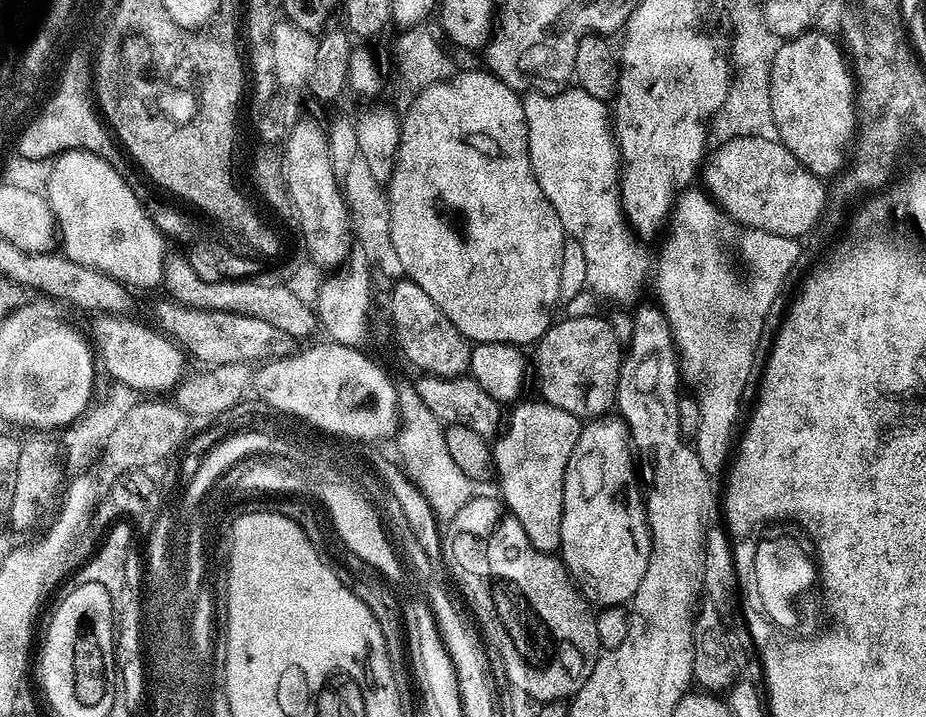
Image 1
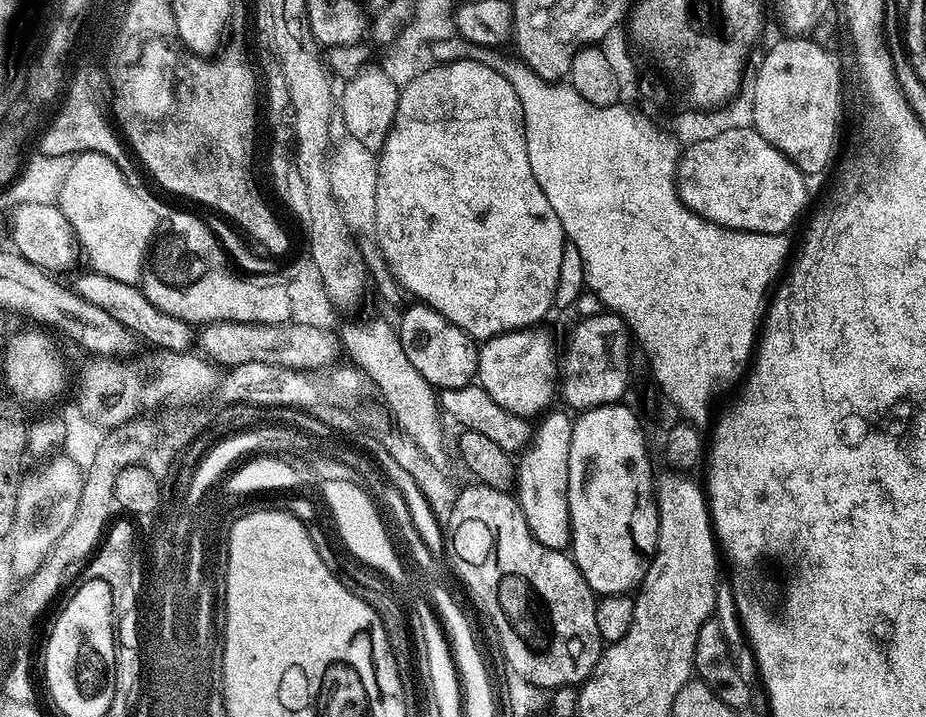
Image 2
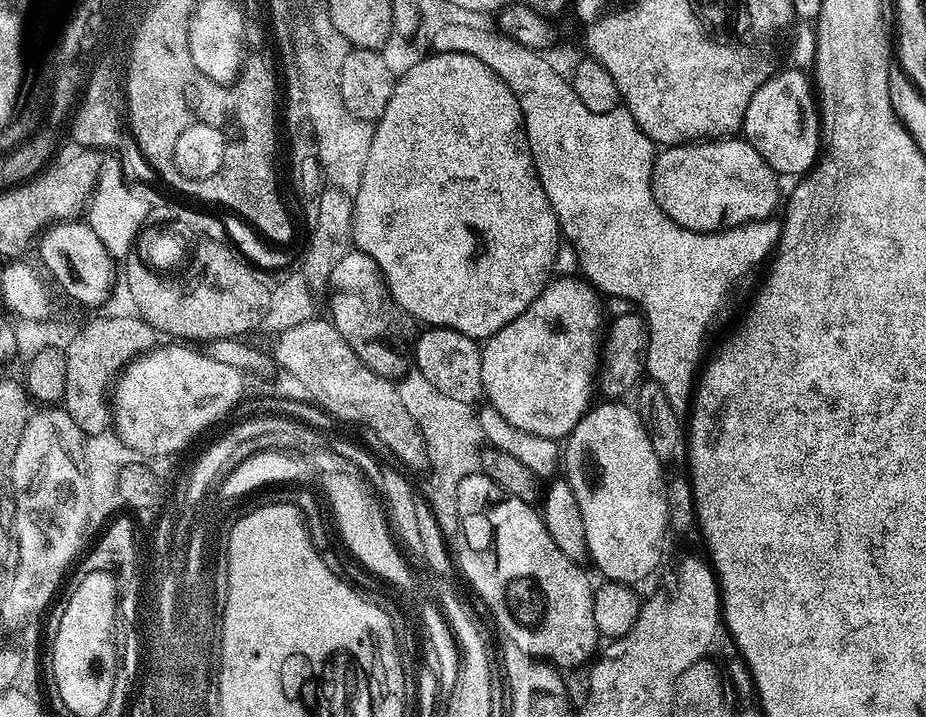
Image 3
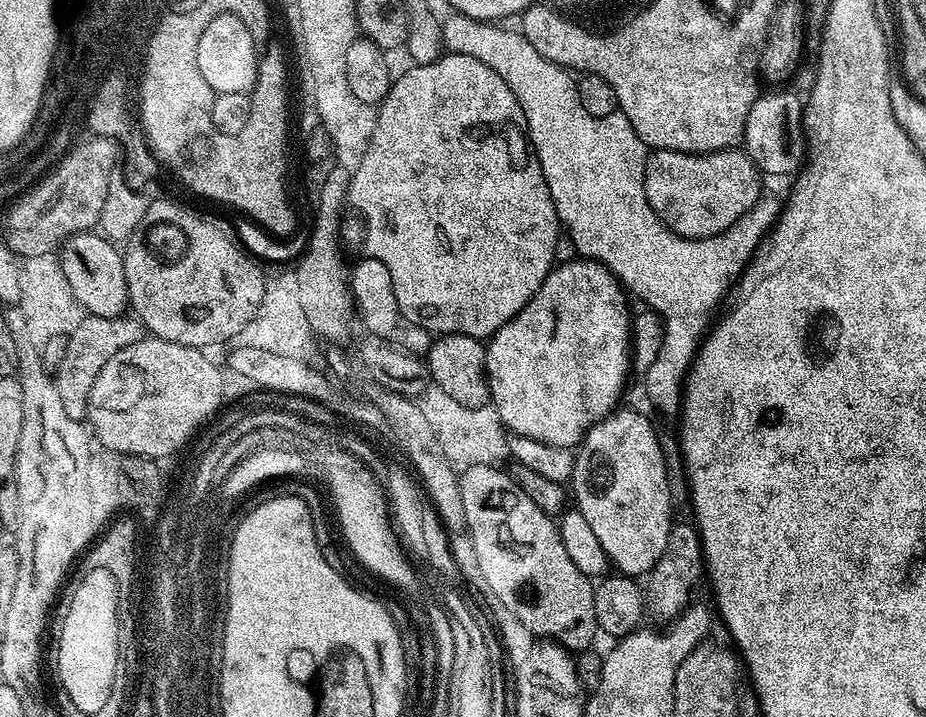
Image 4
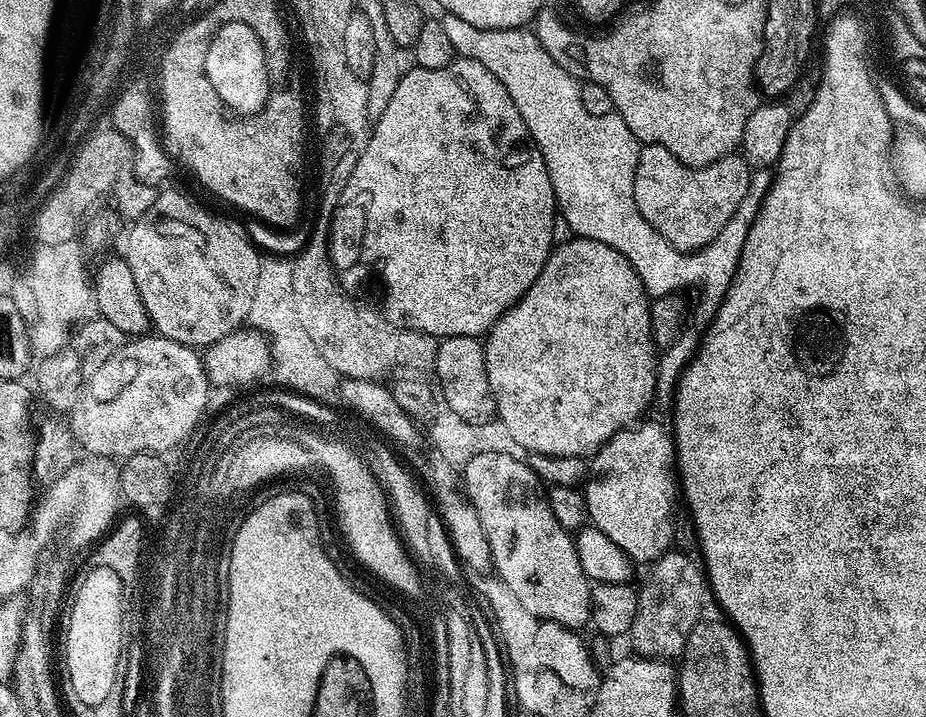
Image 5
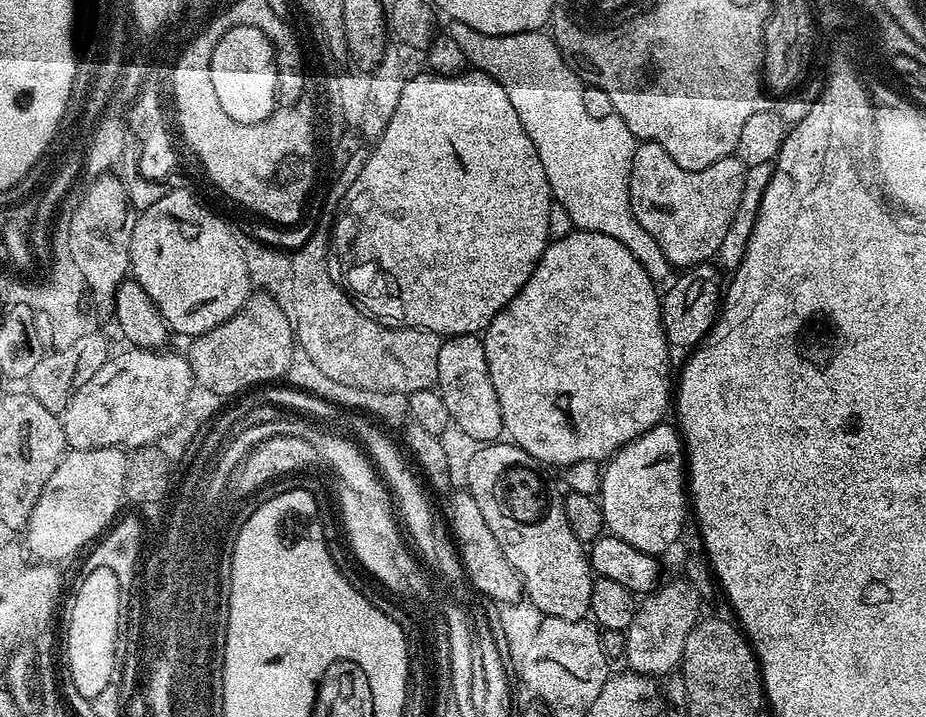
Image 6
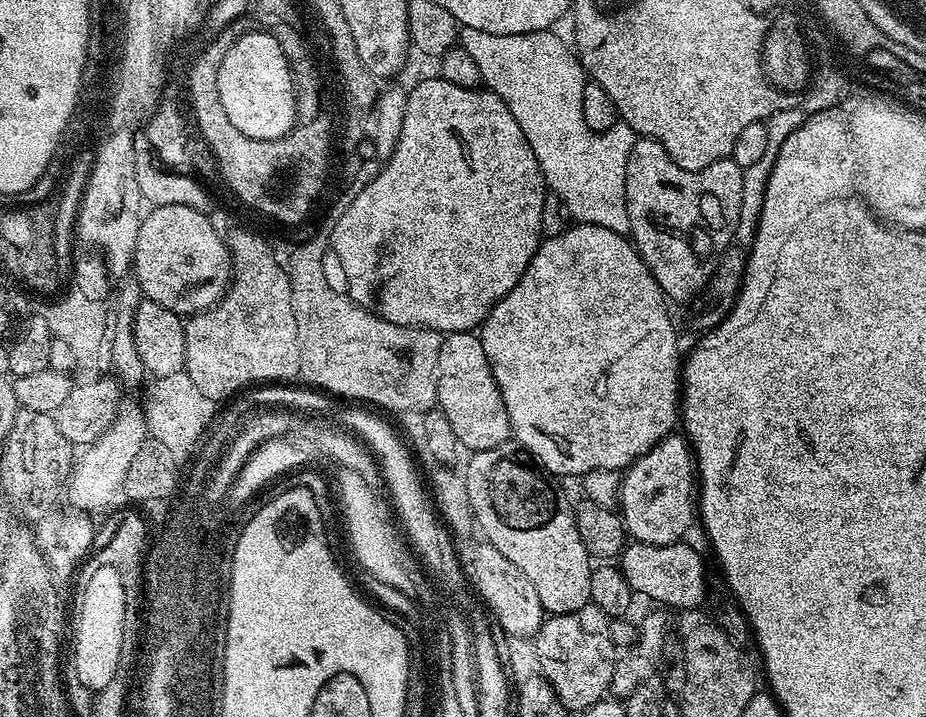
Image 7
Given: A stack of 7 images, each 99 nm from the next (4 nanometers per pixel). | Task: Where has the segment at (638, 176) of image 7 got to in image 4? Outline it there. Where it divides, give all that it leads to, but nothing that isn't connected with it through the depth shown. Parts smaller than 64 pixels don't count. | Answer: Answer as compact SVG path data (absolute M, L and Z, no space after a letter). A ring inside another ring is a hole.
M665 148L649 151L644 164L646 202L670 230L685 240L701 240L726 231L754 202L762 191L761 173L743 150L723 152L671 152Z

